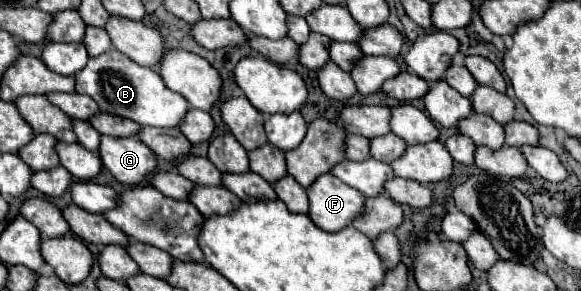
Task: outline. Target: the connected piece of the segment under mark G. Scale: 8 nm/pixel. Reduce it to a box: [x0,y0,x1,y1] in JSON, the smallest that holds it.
[99,136,157,186]

